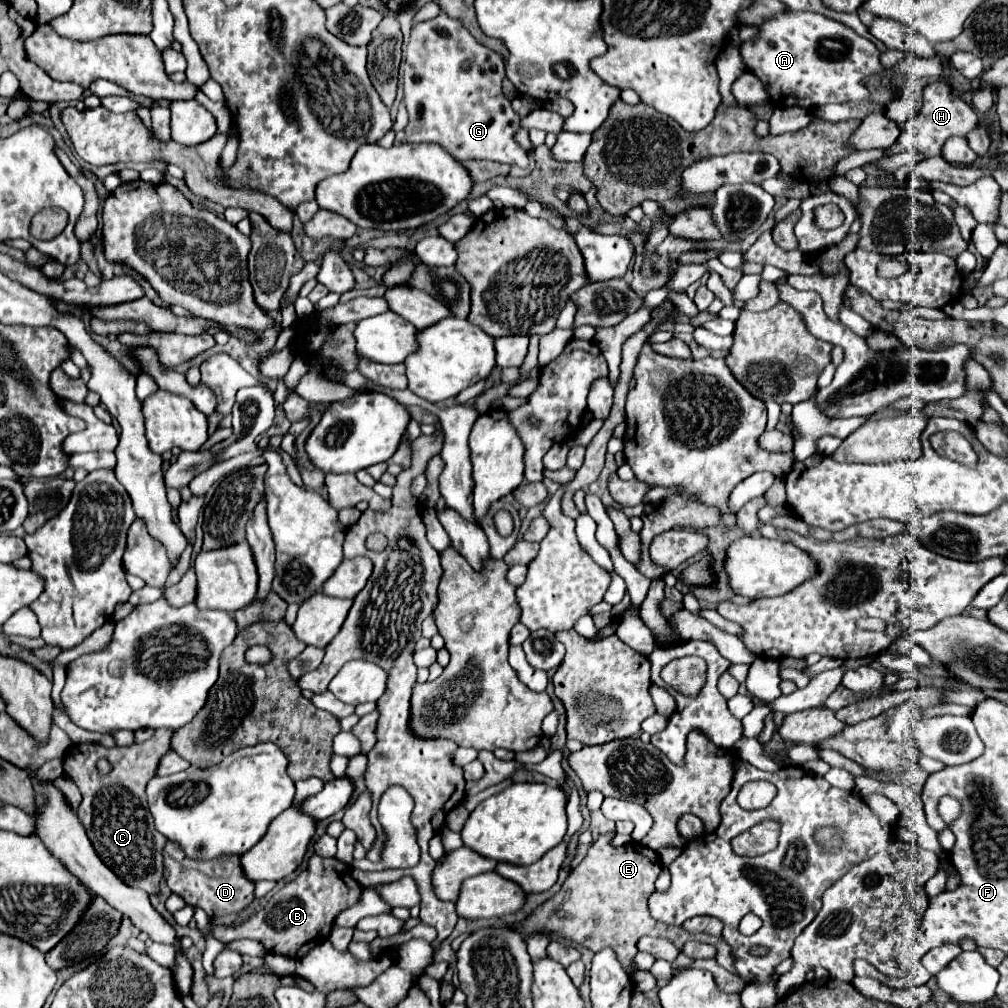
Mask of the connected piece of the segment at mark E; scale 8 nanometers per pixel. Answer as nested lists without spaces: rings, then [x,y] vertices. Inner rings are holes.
[[[601,835],[593,845],[589,847],[585,859],[569,873],[563,887],[555,893],[555,897],[547,899],[535,911],[511,925],[517,933],[523,937],[529,937],[533,933],[547,933],[557,935],[561,939],[575,941],[593,953],[599,953],[605,947],[615,949],[619,963],[625,967],[625,971],[631,975],[631,959],[637,953],[637,941],[643,935],[651,937],[665,937],[669,939],[677,949],[683,949],[687,941],[703,941],[717,947],[716,961],[727,971],[733,971],[733,957],[731,947],[725,945],[721,937],[705,935],[705,933],[687,933],[683,927],[669,927],[665,923],[659,923],[651,919],[647,909],[647,897],[653,891],[655,879],[661,873],[661,861],[657,851],[641,845],[641,843],[627,843],[623,847],[611,847],[609,845],[611,835]]]

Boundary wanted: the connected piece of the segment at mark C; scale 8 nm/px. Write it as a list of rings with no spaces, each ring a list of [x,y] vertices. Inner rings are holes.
[[[159,729],[149,741],[145,743],[133,743],[133,745],[127,745],[127,747],[119,747],[115,745],[113,749],[105,749],[101,745],[95,745],[95,743],[81,743],[81,745],[73,745],[65,757],[65,763],[63,763],[63,769],[65,769],[65,775],[69,779],[73,779],[81,793],[83,793],[83,803],[81,807],[77,809],[77,815],[81,819],[81,823],[85,825],[85,831],[99,855],[99,859],[125,883],[125,885],[131,885],[135,889],[143,889],[145,893],[149,895],[155,895],[159,893],[159,883],[163,879],[163,869],[165,869],[165,863],[163,863],[163,849],[167,845],[167,839],[155,829],[153,825],[153,817],[147,809],[147,797],[145,797],[145,785],[151,777],[155,777],[155,769],[157,769],[157,763],[159,759],[171,749],[169,745],[169,739],[171,739],[171,729]],[[105,757],[111,761],[113,765],[113,771],[109,775],[99,775],[95,763]]]

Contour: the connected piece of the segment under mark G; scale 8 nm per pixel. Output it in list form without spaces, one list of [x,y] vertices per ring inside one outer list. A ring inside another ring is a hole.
[[[439,13],[435,19],[417,23],[411,31],[411,41],[405,59],[405,103],[409,111],[409,123],[405,127],[409,143],[439,143],[455,159],[491,159],[497,163],[517,165],[527,169],[529,157],[515,141],[513,133],[519,129],[519,115],[513,111],[511,101],[503,97],[501,83],[505,79],[503,57],[489,47],[483,47],[457,19]]]

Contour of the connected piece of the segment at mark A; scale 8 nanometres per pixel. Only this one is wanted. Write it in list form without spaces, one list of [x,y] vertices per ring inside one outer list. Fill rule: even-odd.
[[[791,11],[773,15],[759,25],[757,35],[743,41],[739,47],[741,59],[749,73],[755,73],[769,93],[769,99],[779,107],[803,107],[807,111],[827,105],[857,99],[889,101],[887,89],[869,91],[861,85],[863,77],[883,71],[879,63],[881,51],[853,29],[827,19],[819,13]]]

